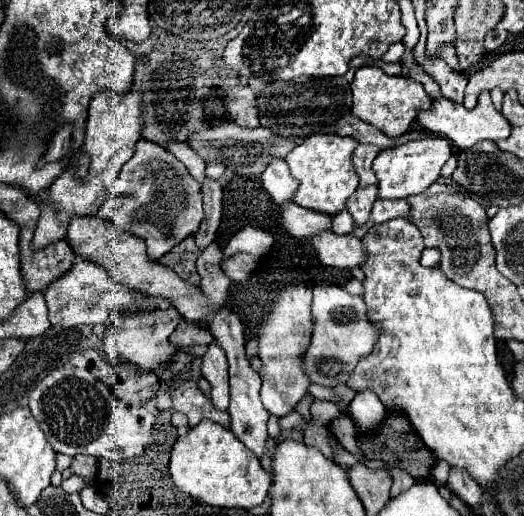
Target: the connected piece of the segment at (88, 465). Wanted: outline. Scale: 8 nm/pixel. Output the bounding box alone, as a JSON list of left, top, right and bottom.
[63,456,97,484]

